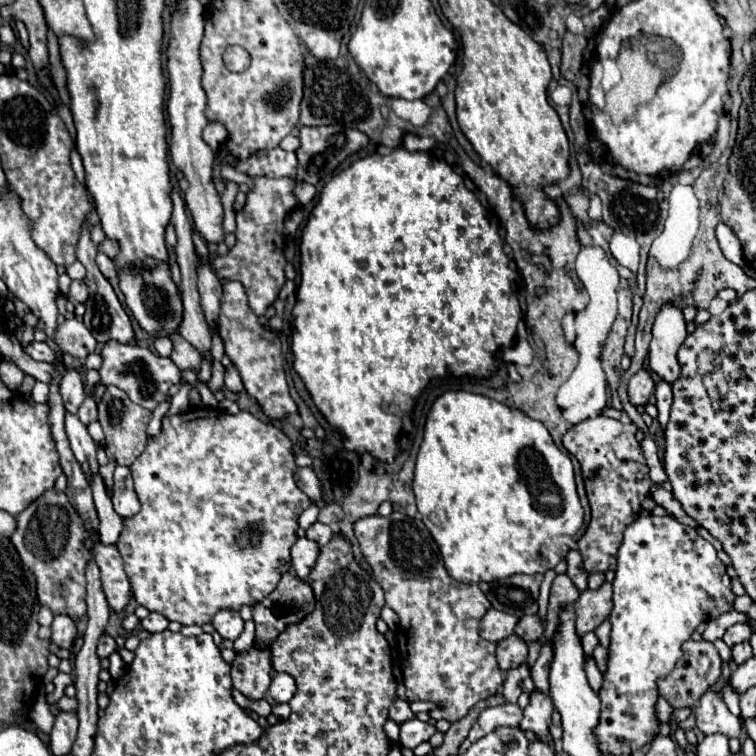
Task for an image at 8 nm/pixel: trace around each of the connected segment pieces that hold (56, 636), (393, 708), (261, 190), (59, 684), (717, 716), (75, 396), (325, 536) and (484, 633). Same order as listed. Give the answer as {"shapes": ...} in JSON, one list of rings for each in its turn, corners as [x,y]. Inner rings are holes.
{"shapes":[[[[56,615],[52,623],[52,643],[62,649],[72,649],[76,639],[76,623],[68,615]]],[[[396,699],[392,705],[390,705],[390,719],[396,721],[396,723],[404,723],[408,719],[412,719],[414,713],[410,711],[410,705],[408,701],[404,699]]],[[[256,177],[254,191],[248,193],[244,209],[236,213],[236,223],[238,223],[236,245],[230,249],[226,257],[216,257],[212,261],[218,277],[226,277],[228,281],[240,281],[246,287],[250,309],[256,315],[264,315],[266,307],[276,301],[280,287],[286,283],[282,227],[284,227],[286,215],[296,205],[292,187],[294,187],[292,179]]],[[[59,672],[53,681],[55,690],[48,695],[48,703],[56,703],[62,695],[64,695],[64,687],[68,687],[72,683],[72,676],[70,674]]],[[[706,691],[700,699],[700,705],[696,709],[696,719],[698,719],[698,729],[704,735],[712,733],[722,733],[726,737],[738,737],[742,731],[742,719],[732,715],[716,691]]],[[[76,371],[64,373],[64,377],[60,381],[60,395],[64,401],[66,413],[76,413],[86,397],[86,389],[84,389],[84,381],[82,381],[80,373],[76,373]]],[[[316,521],[314,525],[310,525],[310,527],[306,529],[306,537],[308,537],[308,539],[314,539],[314,541],[320,543],[320,545],[326,545],[326,543],[334,537],[334,533],[332,533],[332,529],[330,529],[328,525]]],[[[488,609],[486,615],[480,621],[480,637],[484,637],[486,641],[498,643],[504,637],[514,633],[514,627],[518,623],[516,615],[498,611],[498,609]]]]}

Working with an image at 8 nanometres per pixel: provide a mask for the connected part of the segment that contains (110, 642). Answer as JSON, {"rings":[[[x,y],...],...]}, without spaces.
{"rings":[[[102,635],[98,641],[98,657],[110,657],[116,651],[116,641],[110,635]]]}

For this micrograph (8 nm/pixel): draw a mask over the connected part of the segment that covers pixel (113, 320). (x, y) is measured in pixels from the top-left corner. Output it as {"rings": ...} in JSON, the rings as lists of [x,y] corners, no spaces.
{"rings":[[[84,225],[82,227],[82,235],[80,235],[80,241],[78,241],[78,261],[86,267],[86,281],[88,281],[88,287],[90,287],[90,297],[88,301],[84,303],[86,305],[86,313],[84,313],[84,325],[86,329],[94,335],[94,339],[104,345],[108,343],[108,339],[114,339],[114,341],[120,341],[120,343],[128,343],[134,339],[134,331],[132,331],[132,323],[130,323],[130,317],[126,315],[126,311],[122,309],[112,285],[108,283],[108,279],[100,273],[98,265],[96,265],[96,245],[92,245],[92,239],[90,239],[90,231],[88,227]]]}

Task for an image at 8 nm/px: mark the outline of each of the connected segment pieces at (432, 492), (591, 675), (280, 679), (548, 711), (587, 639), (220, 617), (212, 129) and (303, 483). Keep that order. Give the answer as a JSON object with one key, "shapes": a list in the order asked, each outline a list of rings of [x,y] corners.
{"shapes":[[[[446,391],[434,401],[424,425],[412,487],[424,525],[440,545],[450,577],[458,581],[480,583],[516,573],[546,573],[568,553],[568,547],[558,547],[554,537],[574,537],[584,523],[572,461],[556,447],[548,429],[520,409],[470,391]]],[[[588,659],[588,661],[586,661],[586,677],[588,677],[588,683],[590,683],[592,691],[594,691],[594,693],[600,693],[600,689],[602,689],[602,673],[600,673],[600,669],[596,667],[594,659]]],[[[276,673],[272,677],[270,689],[266,691],[264,699],[270,705],[278,705],[278,703],[288,703],[294,693],[296,693],[296,681],[294,681],[294,677],[288,675],[288,673]]],[[[534,689],[530,693],[530,703],[524,709],[524,717],[520,721],[520,727],[534,731],[542,741],[546,741],[546,731],[550,725],[552,711],[554,711],[554,705],[552,705],[550,695]]],[[[589,632],[582,636],[581,644],[583,647],[585,658],[587,659],[588,657],[593,655],[593,651],[595,647],[599,644],[599,640],[594,632]]],[[[228,609],[218,611],[212,619],[212,625],[224,639],[230,639],[230,641],[236,641],[240,637],[240,633],[244,631],[244,621],[242,621],[240,613],[228,611]]],[[[214,121],[214,123],[208,123],[206,129],[204,129],[204,141],[212,147],[212,149],[220,149],[224,143],[226,143],[226,137],[228,137],[228,131],[222,123]]],[[[298,469],[296,471],[296,483],[300,485],[300,489],[310,497],[312,503],[318,503],[322,499],[322,489],[320,489],[320,481],[316,477],[316,473],[312,469]]]]}

